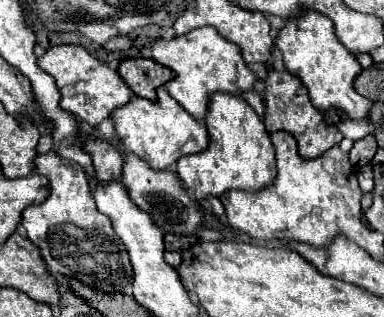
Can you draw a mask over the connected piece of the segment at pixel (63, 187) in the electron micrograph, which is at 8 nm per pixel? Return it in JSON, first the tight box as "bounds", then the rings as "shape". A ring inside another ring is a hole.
{"bounds":[21,150,131,292],"shape":[[[51,150],[47,154],[37,154],[35,172],[47,176],[49,196],[41,204],[25,208],[21,224],[27,230],[27,238],[41,250],[49,272],[59,282],[79,280],[103,292],[123,292],[123,286],[131,282],[131,262],[109,218],[93,204],[85,170],[77,162],[65,160]]]}

